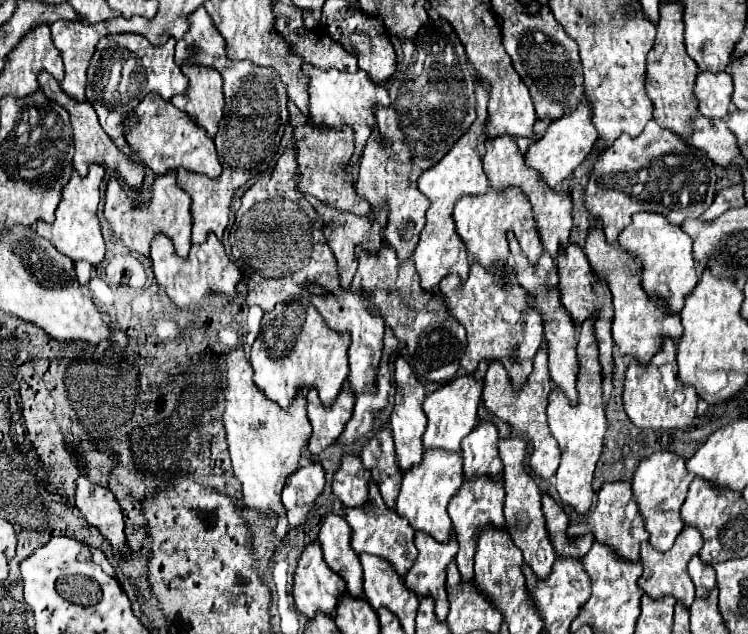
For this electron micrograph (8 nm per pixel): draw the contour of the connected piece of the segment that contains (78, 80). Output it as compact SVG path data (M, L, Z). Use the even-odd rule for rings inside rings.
M112 18L112 20L104 20L104 22L98 22L98 24L82 24L78 20L58 20L50 26L52 30L52 42L54 46L60 50L62 54L62 60L64 60L64 68L66 68L66 76L62 80L62 90L72 96L74 100L80 100L84 102L86 100L86 70L88 70L88 64L92 60L92 54L96 52L96 44L108 36L108 34L114 34L114 32L120 32L120 22L124 18Z

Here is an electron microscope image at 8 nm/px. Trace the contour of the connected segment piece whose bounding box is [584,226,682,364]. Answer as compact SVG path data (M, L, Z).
M600 226L590 228L584 252L588 256L588 262L594 270L594 274L604 280L612 292L612 304L614 304L614 320L612 320L612 338L618 346L620 354L632 356L636 362L646 364L652 360L652 356L664 346L664 338L670 338L674 342L682 336L682 324L678 314L664 314L640 286L640 270L638 262L632 260L630 254L626 254L622 248L614 248L606 244L604 232L600 232Z

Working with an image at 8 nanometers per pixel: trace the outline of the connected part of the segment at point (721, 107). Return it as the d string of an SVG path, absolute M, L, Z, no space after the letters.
M700 72L696 78L694 96L698 98L698 110L702 116L726 118L730 112L732 78L728 72Z

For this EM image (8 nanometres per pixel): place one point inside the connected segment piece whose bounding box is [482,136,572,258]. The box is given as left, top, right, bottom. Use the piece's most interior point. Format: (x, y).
(504, 165)

